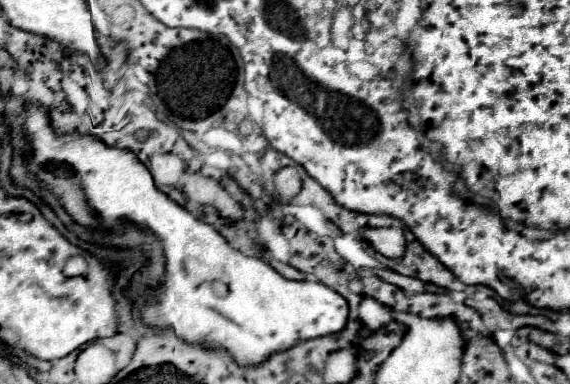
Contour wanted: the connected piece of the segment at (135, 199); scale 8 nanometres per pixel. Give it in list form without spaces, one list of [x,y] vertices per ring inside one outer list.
[[[39,105],[27,107],[25,129],[31,139],[31,163],[29,171],[35,173],[51,191],[55,191],[67,209],[67,213],[81,225],[111,229],[117,219],[127,217],[129,221],[151,229],[159,239],[165,239],[165,283],[159,291],[159,301],[147,303],[141,311],[143,321],[155,327],[173,327],[177,337],[189,343],[203,343],[207,347],[227,349],[239,365],[257,365],[265,361],[271,353],[293,347],[297,341],[323,337],[329,333],[337,333],[345,327],[349,307],[347,301],[321,283],[311,281],[291,281],[273,271],[269,263],[259,257],[243,255],[233,249],[223,235],[219,235],[211,225],[201,223],[165,193],[161,193],[149,169],[139,163],[135,153],[127,149],[111,149],[101,143],[97,137],[83,137],[79,133],[57,135],[49,123],[49,113]]]

